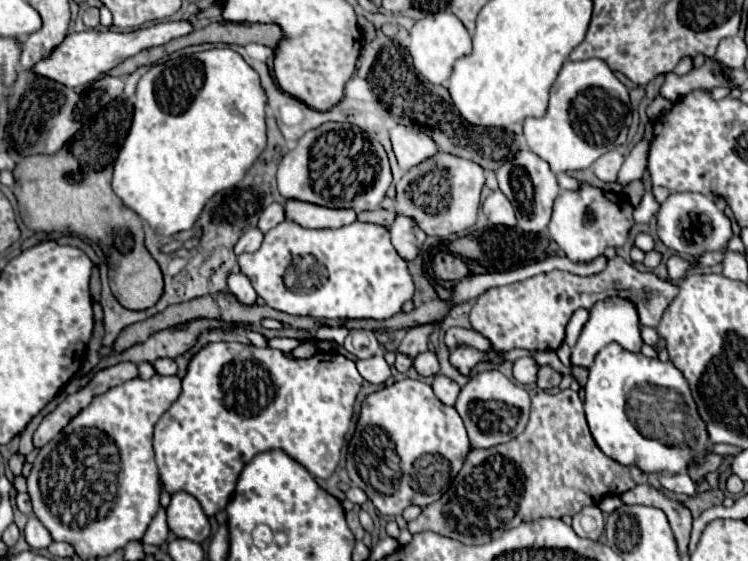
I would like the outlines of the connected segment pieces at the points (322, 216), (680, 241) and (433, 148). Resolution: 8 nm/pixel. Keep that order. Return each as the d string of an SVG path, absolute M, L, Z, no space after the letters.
M286 200L284 214L302 228L340 228L356 220L350 208L326 208L302 200Z
M674 192L660 204L658 218L658 238L678 254L700 256L702 252L720 250L732 236L730 220L716 208L714 200L696 192Z
M400 124L390 130L390 140L402 170L410 170L412 166L424 162L428 156L434 156L438 152L436 142L428 134Z

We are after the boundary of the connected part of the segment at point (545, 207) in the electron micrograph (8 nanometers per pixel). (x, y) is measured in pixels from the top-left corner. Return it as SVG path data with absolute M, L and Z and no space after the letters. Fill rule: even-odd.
M522 148L512 160L504 162L496 170L496 178L498 178L500 190L506 194L506 198L512 202L512 206L516 210L518 226L524 232L542 232L548 226L552 202L560 194L556 174L550 170L548 162L544 162L538 154Z

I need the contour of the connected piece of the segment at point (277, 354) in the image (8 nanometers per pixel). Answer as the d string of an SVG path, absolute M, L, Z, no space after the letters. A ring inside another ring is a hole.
M210 342L206 346L202 346L192 358L190 358L190 364L188 364L188 370L186 370L186 376L182 378L182 394L178 396L178 400L164 412L164 416L156 422L156 428L154 428L154 452L156 452L156 464L158 464L158 470L160 470L160 478L166 486L166 490L170 494L178 492L178 490L184 490L188 494L192 494L206 516L214 516L218 510L224 510L226 504L230 502L234 490L236 490L236 482L238 482L238 476L242 474L244 466L260 452L268 452L268 450L284 450L292 460L296 460L300 466L304 466L314 478L330 478L336 464L338 464L338 458L340 458L340 448L342 448L342 442L344 442L344 434L350 426L350 420L352 420L352 410L354 410L354 402L356 402L356 394L360 392L360 386L362 386L364 378L360 376L354 360L338 354L338 352L316 352L314 356L306 358L306 360L296 360L296 358L288 358L282 350L274 350L274 348L256 348L252 344L240 344L240 342Z

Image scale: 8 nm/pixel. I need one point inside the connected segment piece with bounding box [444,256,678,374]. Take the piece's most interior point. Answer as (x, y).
(532, 314)

